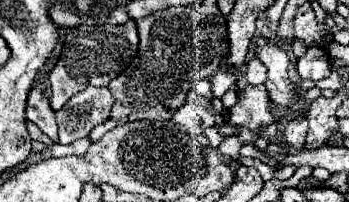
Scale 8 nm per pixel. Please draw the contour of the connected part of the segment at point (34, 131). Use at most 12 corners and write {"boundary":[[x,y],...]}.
{"boundary":[[27,121],[31,139],[47,146],[53,141],[34,123]]}

